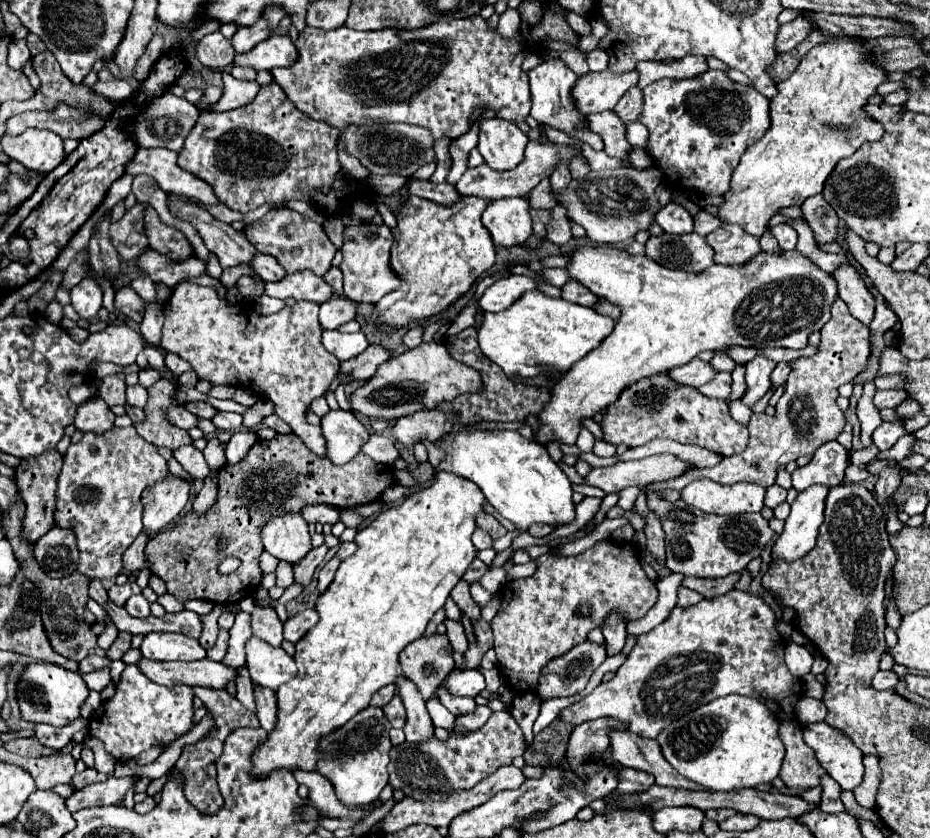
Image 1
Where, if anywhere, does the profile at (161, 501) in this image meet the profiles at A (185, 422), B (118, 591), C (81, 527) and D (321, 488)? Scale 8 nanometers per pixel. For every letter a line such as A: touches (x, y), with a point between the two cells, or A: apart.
A: apart
B: apart
C: touches (141, 501)
D: touches (160, 532)

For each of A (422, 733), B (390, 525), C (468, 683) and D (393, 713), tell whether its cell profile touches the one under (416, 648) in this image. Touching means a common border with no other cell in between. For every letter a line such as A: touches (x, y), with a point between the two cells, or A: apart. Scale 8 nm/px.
A: touches (415, 684)
B: touches (403, 649)
C: touches (445, 677)
D: apart

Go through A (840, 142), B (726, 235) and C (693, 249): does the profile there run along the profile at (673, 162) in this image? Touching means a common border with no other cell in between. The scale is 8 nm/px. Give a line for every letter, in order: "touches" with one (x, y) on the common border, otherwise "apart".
A: touches (750, 145)
B: apart
C: apart

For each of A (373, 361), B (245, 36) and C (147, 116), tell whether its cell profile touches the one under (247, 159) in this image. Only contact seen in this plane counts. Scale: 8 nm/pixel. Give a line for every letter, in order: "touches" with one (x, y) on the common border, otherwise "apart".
A: apart
B: apart
C: touches (190, 132)

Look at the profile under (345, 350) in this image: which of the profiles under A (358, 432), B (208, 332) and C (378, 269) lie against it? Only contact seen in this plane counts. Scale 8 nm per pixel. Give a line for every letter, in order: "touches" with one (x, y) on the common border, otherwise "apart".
A: apart
B: touches (327, 349)
C: apart

